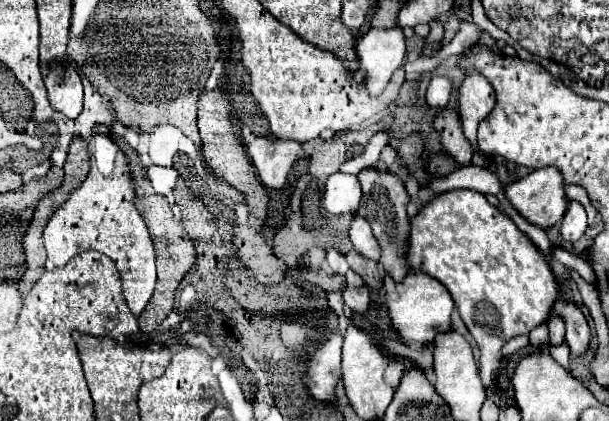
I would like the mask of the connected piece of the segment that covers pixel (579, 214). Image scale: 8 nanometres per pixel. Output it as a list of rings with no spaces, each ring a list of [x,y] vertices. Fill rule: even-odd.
[[[570,201],[566,215],[562,219],[562,227],[560,233],[564,237],[564,241],[568,243],[576,243],[586,231],[586,211],[578,201]]]

